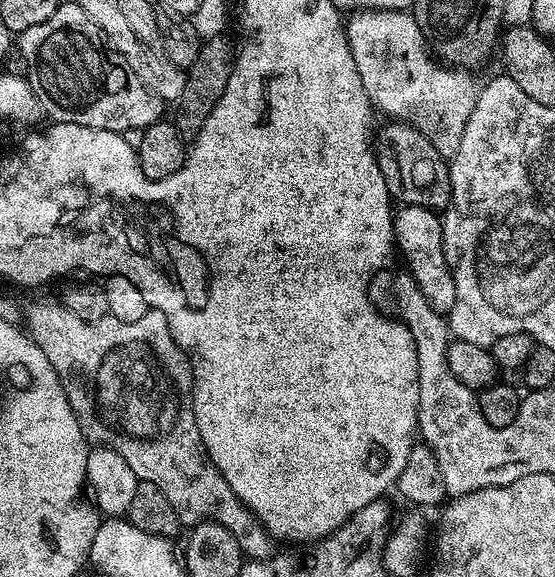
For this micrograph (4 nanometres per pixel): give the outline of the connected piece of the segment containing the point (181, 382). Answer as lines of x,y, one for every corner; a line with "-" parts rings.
33,302
29,307
24,307
23,326
39,352
47,356
51,368
55,368
59,384
86,439
98,446
110,446
119,452
119,456
123,456
123,460
127,460
138,480
155,484
155,488
171,500
171,508
175,508
182,527
192,528
206,520
218,522
227,528
227,532
231,532
231,536
235,536
246,559
272,558
275,553
274,539
239,501
235,492
231,492
231,484
223,480
205,450
193,411
193,369
189,367
189,359
175,344
163,312
148,309
139,320
130,323
112,317
88,322
79,320
75,312
53,302

